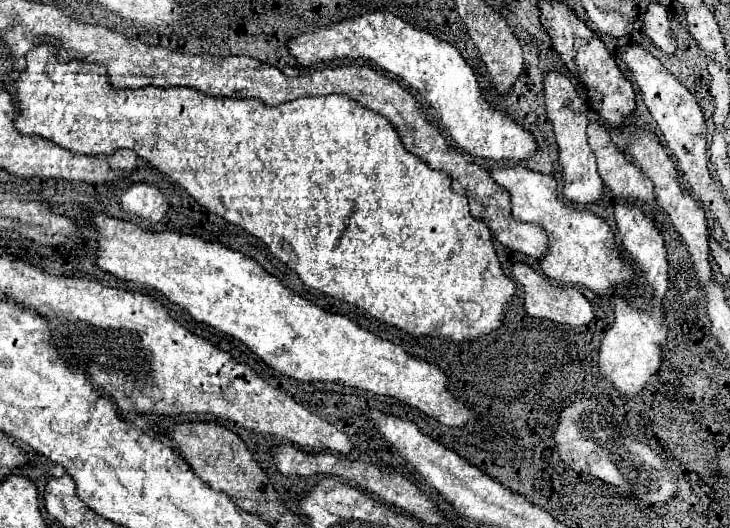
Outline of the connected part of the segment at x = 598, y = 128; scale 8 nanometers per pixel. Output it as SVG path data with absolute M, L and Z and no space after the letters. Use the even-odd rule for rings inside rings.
M590 122L588 140L598 160L598 174L610 186L610 190L618 198L654 206L652 182L636 168L634 162L626 160L624 152L620 152L608 136L608 128L600 122Z

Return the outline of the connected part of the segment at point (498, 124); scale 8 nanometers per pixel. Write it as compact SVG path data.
M374 10L336 24L316 26L290 38L288 48L302 66L330 62L334 58L362 58L394 76L400 76L410 88L424 96L424 100L436 110L442 128L462 150L472 156L494 162L522 164L536 154L538 142L532 132L520 126L508 114L494 110L484 100L476 74L454 46L414 28L386 10Z

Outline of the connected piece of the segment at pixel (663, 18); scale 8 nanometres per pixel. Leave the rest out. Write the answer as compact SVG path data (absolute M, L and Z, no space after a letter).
M650 2L648 12L646 12L646 20L644 20L644 28L646 34L650 36L650 40L668 56L672 56L676 52L676 38L672 34L670 28L670 20L666 14L666 8L658 2Z

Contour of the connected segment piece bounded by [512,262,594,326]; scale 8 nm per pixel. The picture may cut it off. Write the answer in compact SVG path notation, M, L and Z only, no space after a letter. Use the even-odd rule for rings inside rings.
M514 262L512 264L512 276L514 280L522 286L524 292L524 310L528 316L534 318L548 318L560 324L570 324L570 326L586 326L594 318L594 310L590 302L582 296L582 292L574 286L554 286L548 278L536 274L528 264Z

